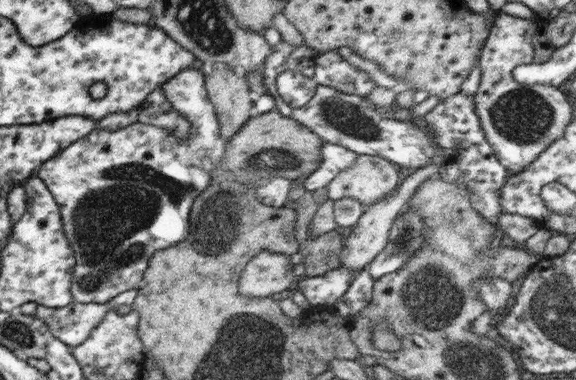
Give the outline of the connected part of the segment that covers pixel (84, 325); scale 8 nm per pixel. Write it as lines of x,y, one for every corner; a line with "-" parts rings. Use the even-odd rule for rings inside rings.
72,301
62,308
48,308
39,304
34,314
50,327
54,337
73,348
82,344
90,336
106,316
108,308
110,308
108,303

